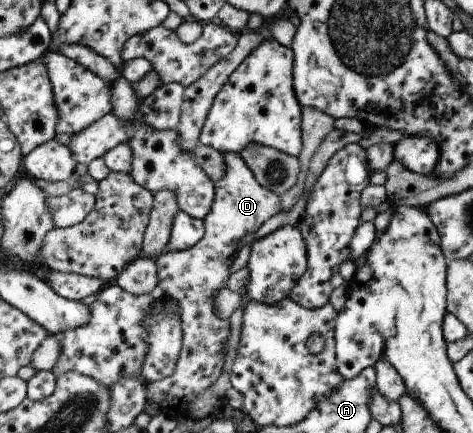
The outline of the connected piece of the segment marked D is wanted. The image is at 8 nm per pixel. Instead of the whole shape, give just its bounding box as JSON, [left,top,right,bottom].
[146,153,280,417]

